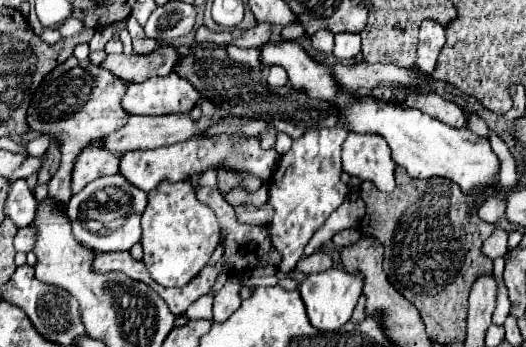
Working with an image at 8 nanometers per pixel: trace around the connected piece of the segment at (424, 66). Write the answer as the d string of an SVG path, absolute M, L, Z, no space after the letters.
M434 19L422 21L420 25L420 43L418 43L418 51L416 51L416 67L422 73L432 73L440 47L446 43L446 35L444 35L444 27L438 25Z

